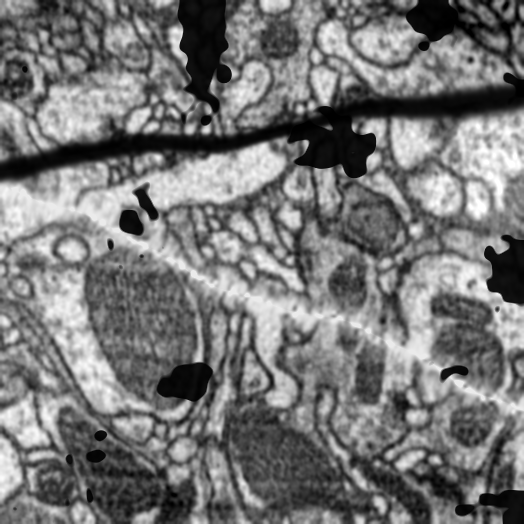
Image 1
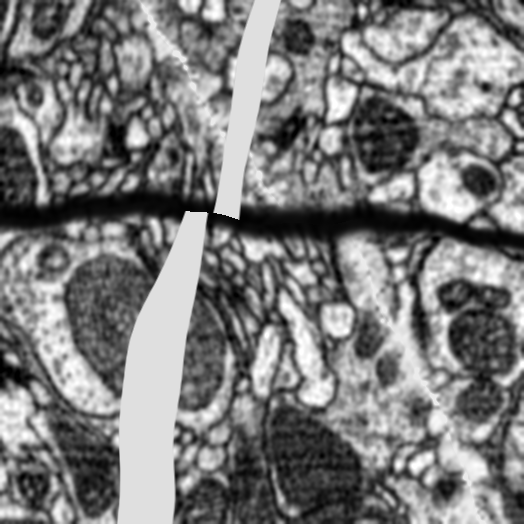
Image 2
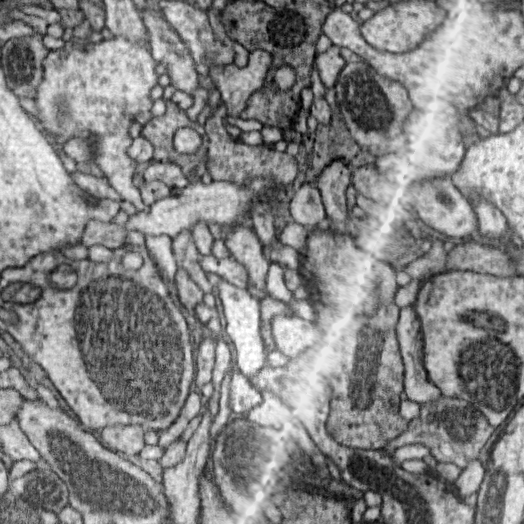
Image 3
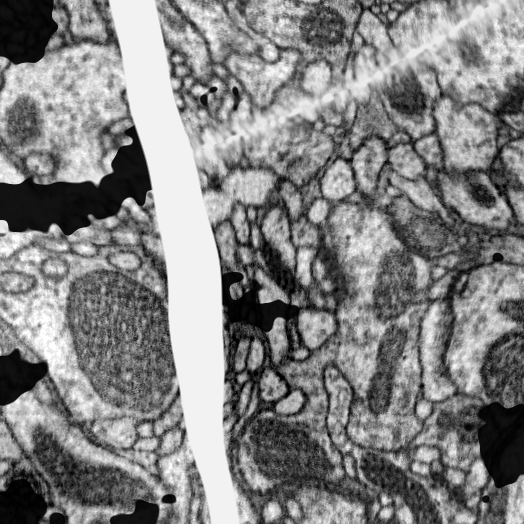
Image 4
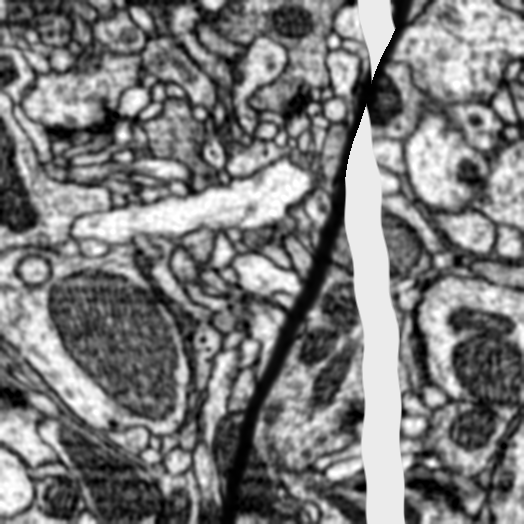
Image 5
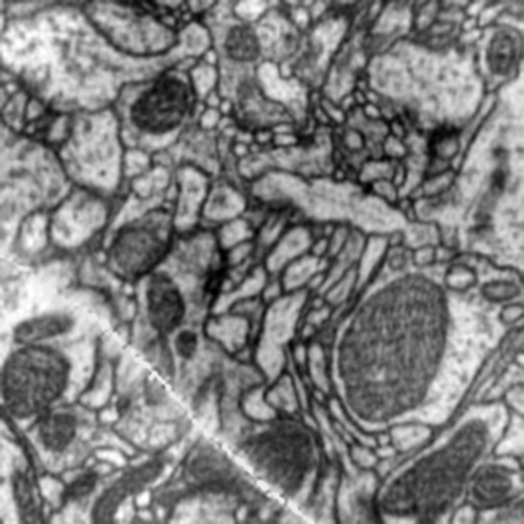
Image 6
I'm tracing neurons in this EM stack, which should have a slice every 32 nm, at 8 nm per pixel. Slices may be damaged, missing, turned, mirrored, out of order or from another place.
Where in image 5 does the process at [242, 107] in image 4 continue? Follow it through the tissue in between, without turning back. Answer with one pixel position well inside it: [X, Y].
[241, 162]

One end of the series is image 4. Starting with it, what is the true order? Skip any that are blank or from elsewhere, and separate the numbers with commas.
4, 3, 6, 1, 5, 2

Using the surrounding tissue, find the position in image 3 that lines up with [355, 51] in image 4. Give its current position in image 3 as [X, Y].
[321, 50]

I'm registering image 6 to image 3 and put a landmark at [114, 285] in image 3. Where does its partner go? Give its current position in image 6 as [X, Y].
[411, 285]

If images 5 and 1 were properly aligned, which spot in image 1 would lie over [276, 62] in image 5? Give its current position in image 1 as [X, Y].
[263, 83]

